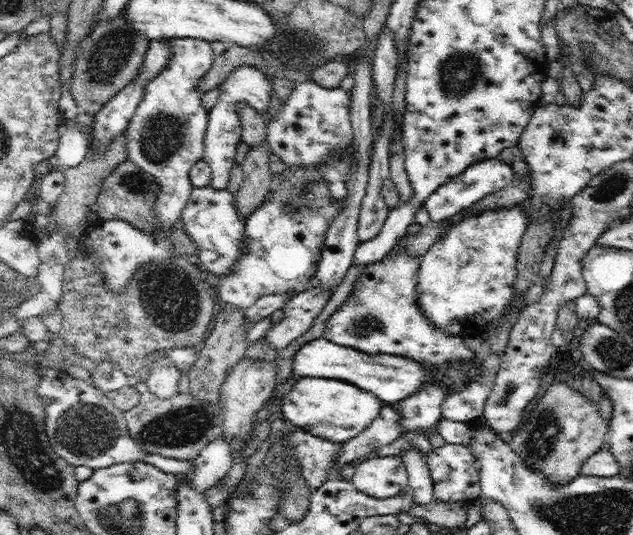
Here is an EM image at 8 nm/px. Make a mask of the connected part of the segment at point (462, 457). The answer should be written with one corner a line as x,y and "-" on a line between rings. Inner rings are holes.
446,442
428,453
423,453
423,455
427,457
429,473
433,479
433,498
439,501
463,501
464,503
482,498
480,494
480,471
474,465
476,458
469,447

